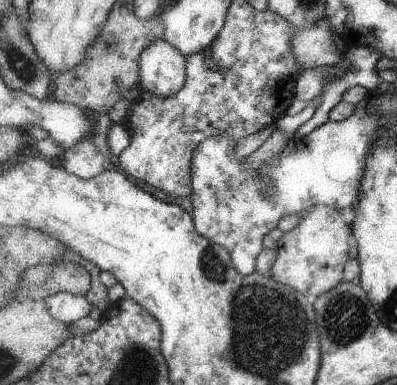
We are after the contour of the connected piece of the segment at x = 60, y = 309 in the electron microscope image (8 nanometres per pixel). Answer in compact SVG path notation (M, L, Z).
M60 292L46 299L49 309L59 321L75 324L85 317L96 314L95 307L86 295Z

